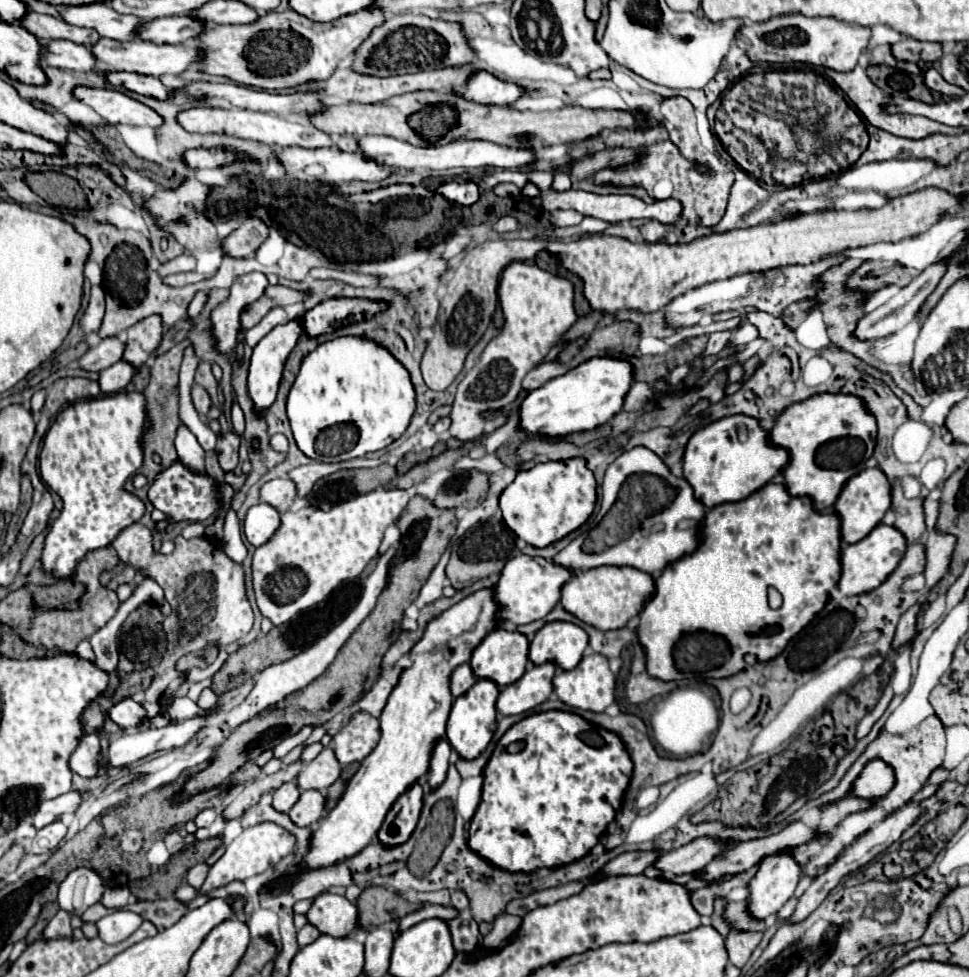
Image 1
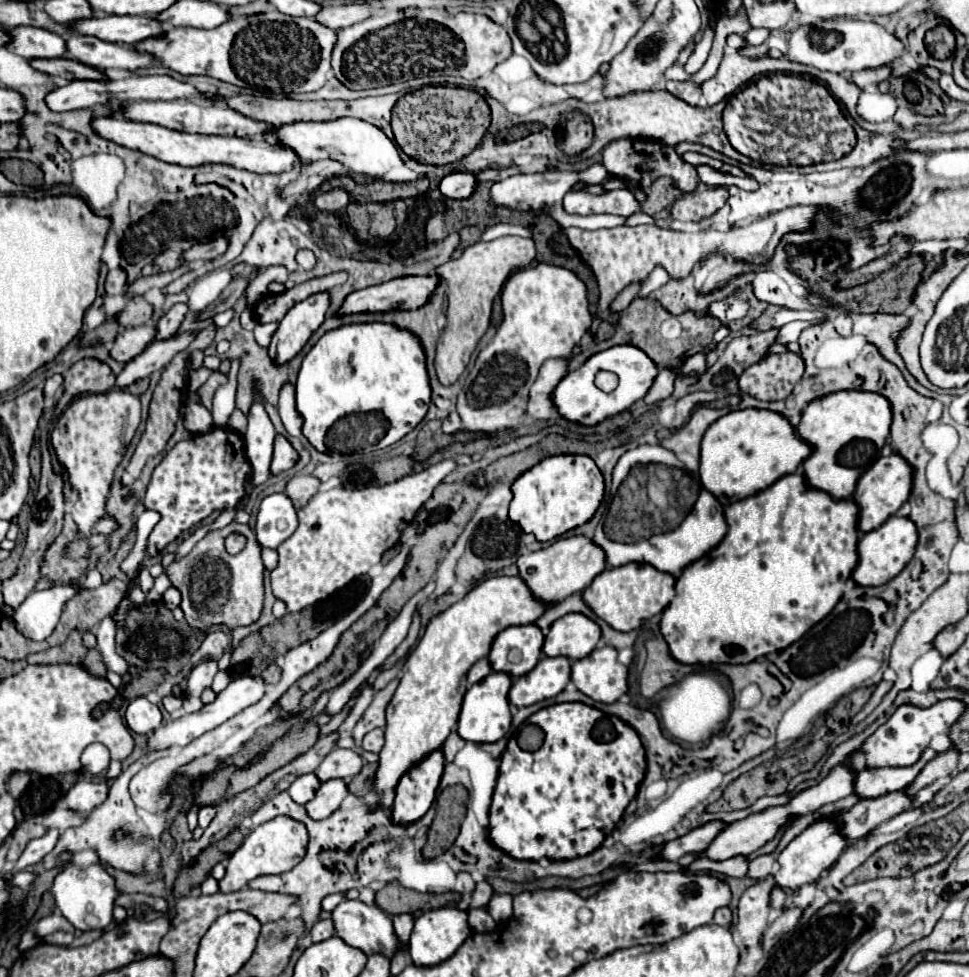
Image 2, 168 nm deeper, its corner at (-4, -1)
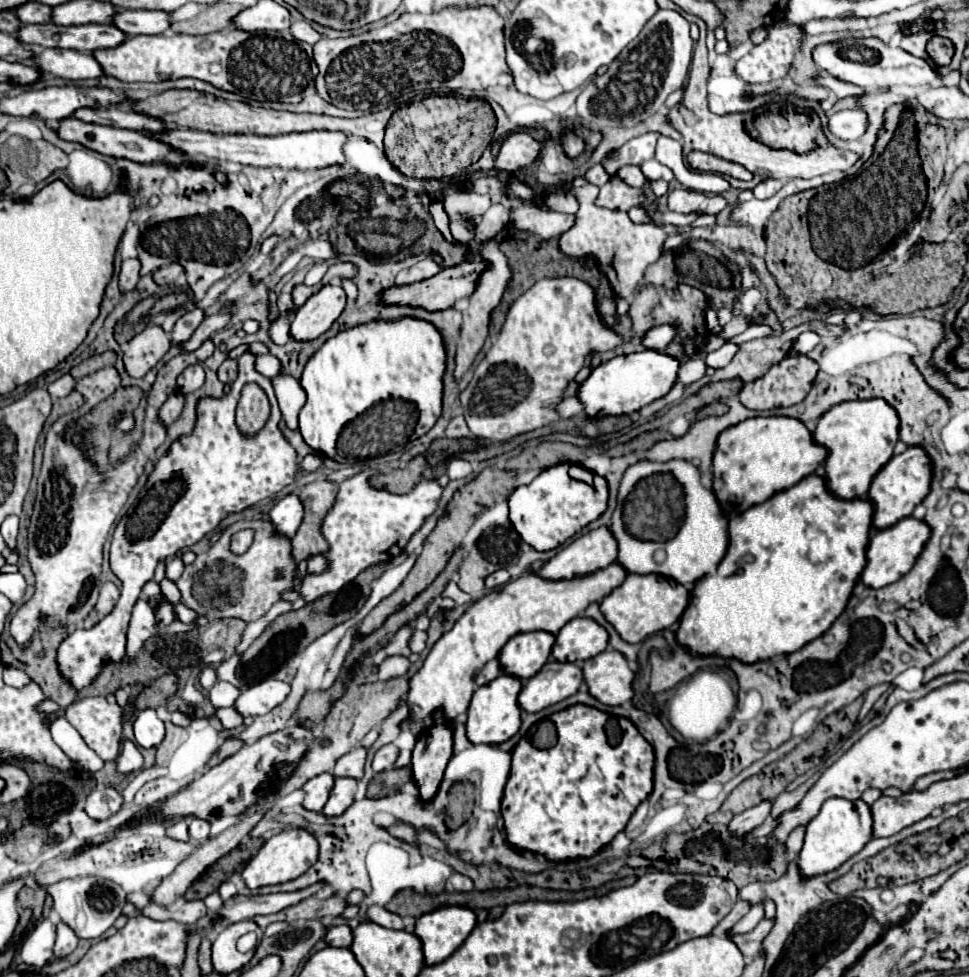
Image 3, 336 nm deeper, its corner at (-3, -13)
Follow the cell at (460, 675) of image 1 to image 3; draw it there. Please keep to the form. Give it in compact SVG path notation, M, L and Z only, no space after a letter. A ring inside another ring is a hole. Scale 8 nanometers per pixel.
M494 658L494 660L490 660L490 662L478 672L476 684L478 684L478 686L484 686L484 684L492 682L492 680L494 680L496 676L500 676L500 674L502 674L502 666L500 666L498 658Z

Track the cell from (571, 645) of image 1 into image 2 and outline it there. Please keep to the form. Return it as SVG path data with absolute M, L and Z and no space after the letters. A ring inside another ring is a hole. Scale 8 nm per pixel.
M565 614L551 624L545 636L545 656L565 656L569 660L581 660L593 652L601 638L599 626L583 614Z

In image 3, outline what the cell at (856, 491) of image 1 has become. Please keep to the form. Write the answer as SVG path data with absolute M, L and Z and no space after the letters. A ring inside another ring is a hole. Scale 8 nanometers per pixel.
M910 446L906 452L892 456L890 462L874 476L868 498L874 504L874 526L888 528L912 514L912 510L928 496L932 482L932 460L920 446Z

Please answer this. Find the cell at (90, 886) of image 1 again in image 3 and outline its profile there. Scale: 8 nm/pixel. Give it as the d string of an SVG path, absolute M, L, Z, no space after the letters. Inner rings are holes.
M88 876L62 880L54 886L48 886L46 890L54 898L54 910L58 912L58 916L76 932L78 938L100 938L122 914L122 908L126 904L126 892L116 882L106 878Z

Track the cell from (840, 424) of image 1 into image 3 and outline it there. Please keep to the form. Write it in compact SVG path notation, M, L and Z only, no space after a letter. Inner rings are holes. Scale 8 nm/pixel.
M882 398L842 402L830 408L816 426L814 438L818 444L830 450L826 458L826 480L828 488L844 500L862 498L868 494L872 478L878 470L892 458L894 446L898 442L898 414Z

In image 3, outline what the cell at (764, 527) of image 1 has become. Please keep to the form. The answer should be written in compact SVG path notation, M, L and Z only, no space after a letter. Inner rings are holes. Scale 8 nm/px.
M806 476L804 480L800 480L796 486L788 488L788 490L782 490L778 494L774 494L770 500L762 502L762 504L756 504L754 508L748 508L746 512L734 516L730 520L730 528L728 528L728 534L730 534L730 546L728 546L728 552L724 556L724 560L720 562L716 574L712 578L702 578L696 582L694 590L692 590L692 600L688 604L688 608L684 610L682 618L680 618L680 630L678 630L678 642L680 644L686 644L686 648L690 648L690 652L698 652L702 656L710 656L710 654L718 654L718 656L724 656L724 658L738 658L746 664L754 664L754 662L760 662L760 660L768 660L772 656L778 656L778 654L790 654L790 652L796 652L800 650L804 644L812 642L814 638L822 636L830 626L832 622L844 612L846 608L846 602L852 594L852 588L856 586L856 582L860 580L860 574L866 566L866 546L868 546L868 536L870 536L870 528L872 528L872 514L874 514L874 506L870 500L860 500L860 498L854 498L854 500L840 500L836 496L832 496L832 492L828 490L826 482L822 476Z

